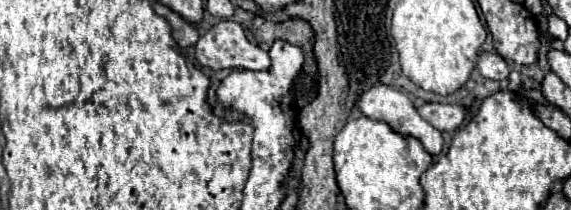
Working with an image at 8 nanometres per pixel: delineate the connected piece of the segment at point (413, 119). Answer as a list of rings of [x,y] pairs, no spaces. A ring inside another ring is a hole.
[[[376,84],[376,86],[372,86],[370,90],[366,90],[366,92],[360,96],[360,100],[358,100],[356,106],[362,110],[364,116],[374,118],[374,120],[382,120],[382,122],[390,124],[390,128],[392,128],[394,132],[398,132],[398,134],[402,134],[402,136],[418,138],[418,140],[422,142],[424,150],[426,150],[432,158],[436,158],[436,156],[442,154],[442,148],[444,148],[442,132],[436,130],[434,126],[430,126],[430,122],[426,122],[426,120],[418,114],[418,110],[414,108],[412,100],[410,100],[408,94],[404,94],[402,90],[390,88],[390,86],[386,86],[386,84]]]

